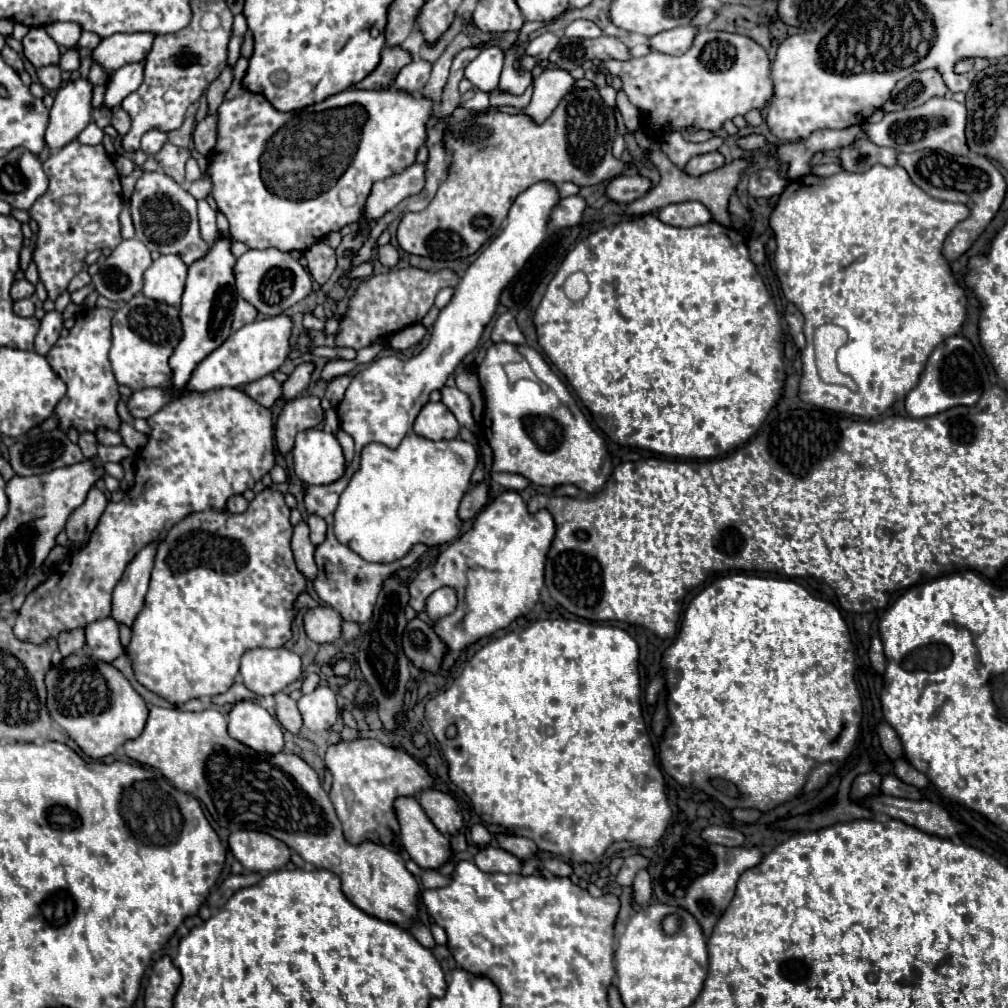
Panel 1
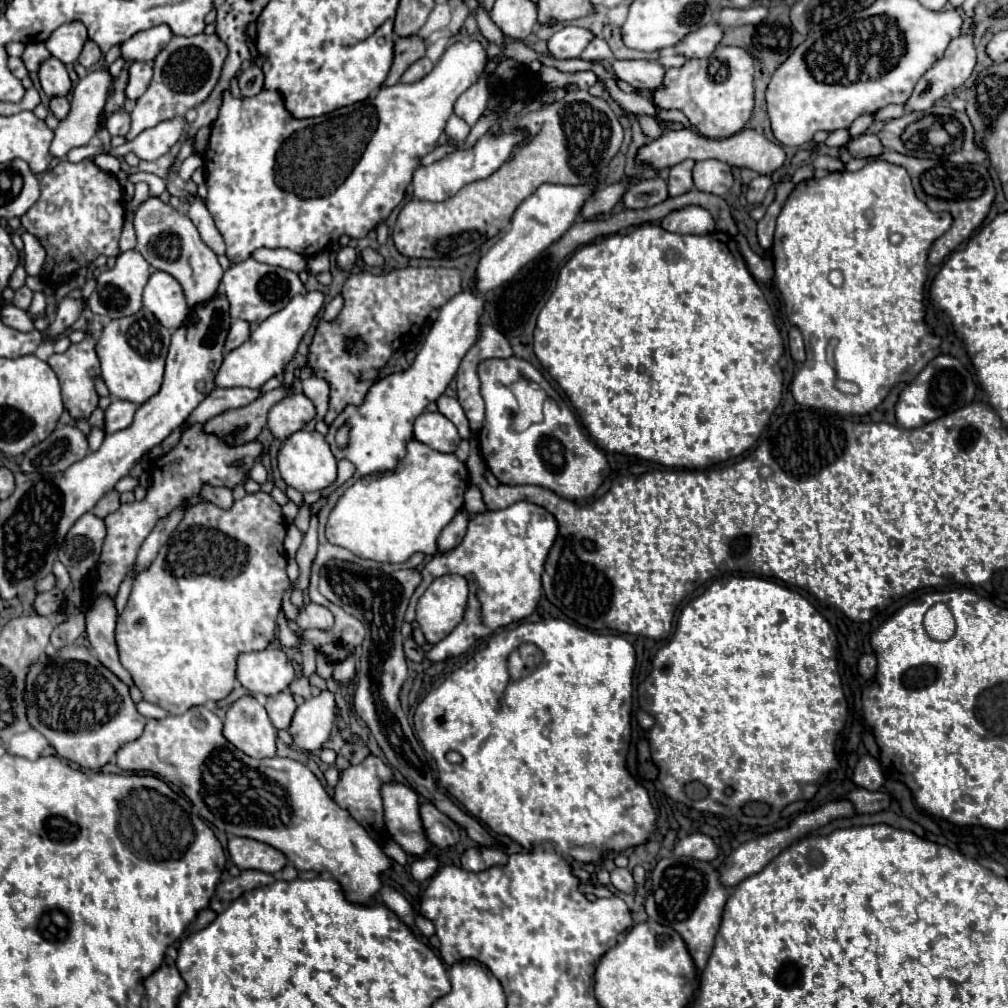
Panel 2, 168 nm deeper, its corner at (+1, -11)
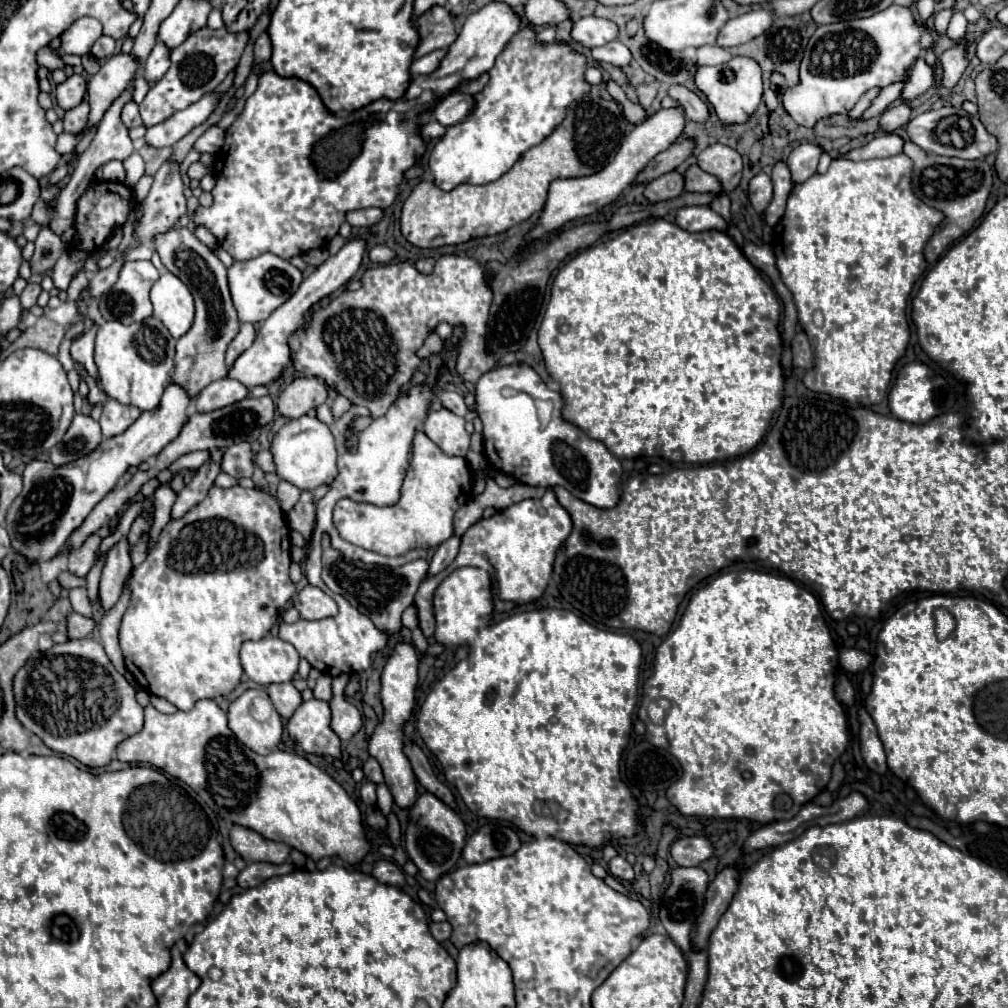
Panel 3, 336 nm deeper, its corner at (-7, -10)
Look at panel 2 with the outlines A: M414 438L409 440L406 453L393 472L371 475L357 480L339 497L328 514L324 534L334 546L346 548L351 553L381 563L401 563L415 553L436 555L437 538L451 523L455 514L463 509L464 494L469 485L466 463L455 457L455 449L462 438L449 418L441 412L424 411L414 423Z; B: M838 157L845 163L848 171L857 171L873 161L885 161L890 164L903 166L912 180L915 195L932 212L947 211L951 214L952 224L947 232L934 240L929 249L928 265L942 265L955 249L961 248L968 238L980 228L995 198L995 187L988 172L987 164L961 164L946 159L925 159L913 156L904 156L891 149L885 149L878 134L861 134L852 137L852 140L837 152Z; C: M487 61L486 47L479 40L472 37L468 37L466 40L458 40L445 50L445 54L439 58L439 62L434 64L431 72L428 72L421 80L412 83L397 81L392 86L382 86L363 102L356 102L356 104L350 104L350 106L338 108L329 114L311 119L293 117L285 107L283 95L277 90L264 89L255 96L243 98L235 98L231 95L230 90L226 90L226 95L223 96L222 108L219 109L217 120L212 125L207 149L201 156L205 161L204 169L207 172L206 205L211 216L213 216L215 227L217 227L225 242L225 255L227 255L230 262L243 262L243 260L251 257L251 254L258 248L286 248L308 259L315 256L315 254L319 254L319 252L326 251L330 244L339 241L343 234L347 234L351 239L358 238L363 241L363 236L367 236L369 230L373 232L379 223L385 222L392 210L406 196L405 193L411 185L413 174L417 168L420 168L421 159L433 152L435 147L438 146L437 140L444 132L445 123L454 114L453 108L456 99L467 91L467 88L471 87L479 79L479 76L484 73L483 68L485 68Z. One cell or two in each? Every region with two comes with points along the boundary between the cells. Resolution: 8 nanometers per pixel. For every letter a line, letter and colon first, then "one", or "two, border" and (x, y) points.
A: two, border (414, 438), (438, 451), (453, 453)
B: two, border (846, 147), (854, 156), (876, 155), (885, 149)
C: one

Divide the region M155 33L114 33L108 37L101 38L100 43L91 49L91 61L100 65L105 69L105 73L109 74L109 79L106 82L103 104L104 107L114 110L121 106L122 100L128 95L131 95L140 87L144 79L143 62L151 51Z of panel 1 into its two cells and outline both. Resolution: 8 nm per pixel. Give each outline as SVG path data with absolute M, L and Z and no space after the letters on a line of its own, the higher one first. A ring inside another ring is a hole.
M114 33L101 38L100 43L91 49L91 61L111 74L128 63L144 62L151 51L155 33Z
M143 62L128 63L109 74L104 93L104 107L114 110L121 106L122 100L140 87L144 79L143 75Z

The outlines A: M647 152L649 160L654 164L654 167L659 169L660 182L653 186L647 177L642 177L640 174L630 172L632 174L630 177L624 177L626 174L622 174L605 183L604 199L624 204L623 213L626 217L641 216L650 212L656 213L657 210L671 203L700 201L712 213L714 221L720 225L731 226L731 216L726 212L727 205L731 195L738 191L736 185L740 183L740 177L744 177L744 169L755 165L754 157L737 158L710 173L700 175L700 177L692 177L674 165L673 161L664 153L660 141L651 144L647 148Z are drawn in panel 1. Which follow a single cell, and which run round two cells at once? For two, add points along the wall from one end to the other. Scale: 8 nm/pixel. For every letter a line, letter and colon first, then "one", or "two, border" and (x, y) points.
A: two, border (652, 185), (639, 198), (625, 205)

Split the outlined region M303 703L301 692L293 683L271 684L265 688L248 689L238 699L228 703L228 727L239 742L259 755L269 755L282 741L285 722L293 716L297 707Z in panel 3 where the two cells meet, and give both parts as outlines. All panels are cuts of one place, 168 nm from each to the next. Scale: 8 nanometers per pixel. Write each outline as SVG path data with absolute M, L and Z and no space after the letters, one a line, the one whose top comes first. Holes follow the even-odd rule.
M292 682L271 684L266 686L265 690L269 694L275 709L277 709L280 717L285 722L293 716L297 707L303 703L301 692L293 686Z
M265 688L248 689L238 699L228 703L225 712L228 715L228 727L239 742L259 755L269 755L282 741L285 721L280 717Z

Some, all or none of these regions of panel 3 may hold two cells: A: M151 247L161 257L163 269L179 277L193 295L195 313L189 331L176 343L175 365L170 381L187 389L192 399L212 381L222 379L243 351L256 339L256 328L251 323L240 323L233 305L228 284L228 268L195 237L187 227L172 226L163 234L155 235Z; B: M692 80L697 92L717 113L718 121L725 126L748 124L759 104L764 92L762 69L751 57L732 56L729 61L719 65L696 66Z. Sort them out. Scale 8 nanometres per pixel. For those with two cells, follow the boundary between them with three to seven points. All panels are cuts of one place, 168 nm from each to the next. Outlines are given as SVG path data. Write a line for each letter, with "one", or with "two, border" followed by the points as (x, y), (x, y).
A: two, border (240, 323), (236, 335), (225, 349), (224, 361), (227, 366)
B: one

